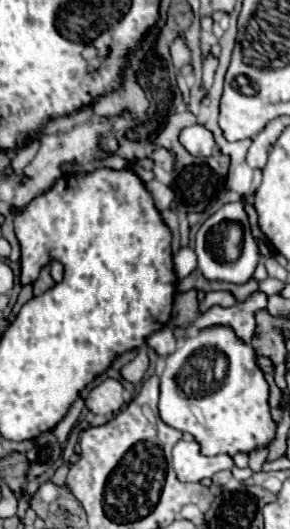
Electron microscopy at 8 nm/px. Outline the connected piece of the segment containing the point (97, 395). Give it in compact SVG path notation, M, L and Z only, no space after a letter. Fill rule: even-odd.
M107 378L89 392L89 396L85 398L85 406L93 414L101 414L101 416L117 414L123 406L123 386L117 380Z

